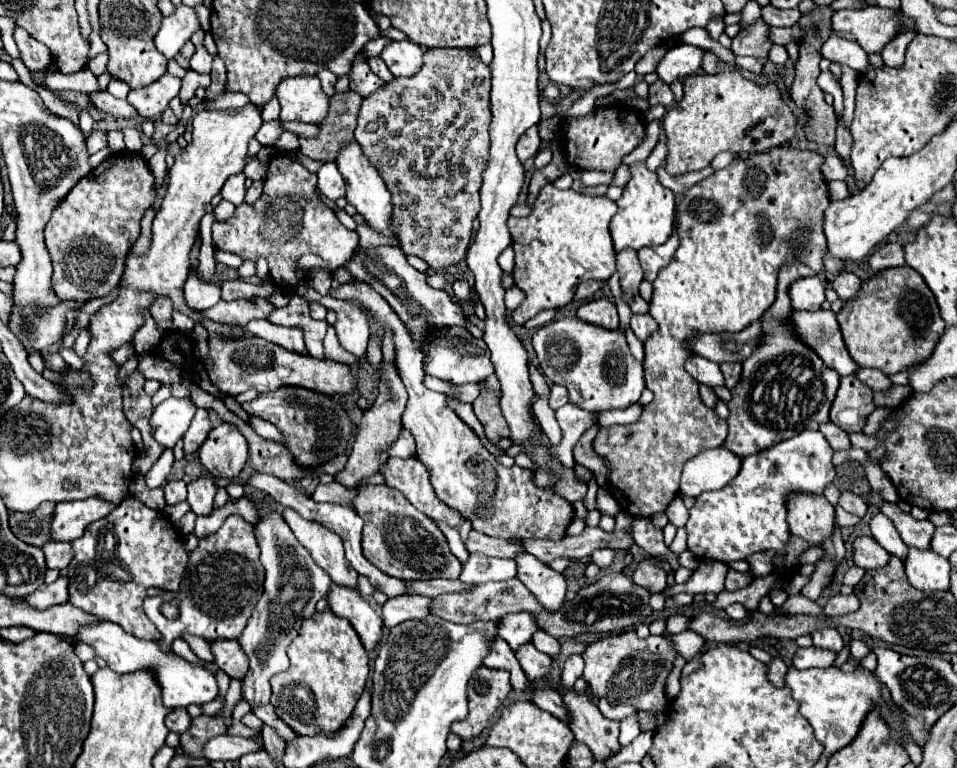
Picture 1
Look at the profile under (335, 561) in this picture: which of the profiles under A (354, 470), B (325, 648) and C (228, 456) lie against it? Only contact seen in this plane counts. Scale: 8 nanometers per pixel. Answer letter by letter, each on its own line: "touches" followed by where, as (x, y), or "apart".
A: apart
B: apart
C: apart

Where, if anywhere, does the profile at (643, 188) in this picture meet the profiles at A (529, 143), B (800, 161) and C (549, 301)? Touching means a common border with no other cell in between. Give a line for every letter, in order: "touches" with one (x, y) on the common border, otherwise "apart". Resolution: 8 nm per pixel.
A: apart
B: touches (674, 211)
C: touches (609, 227)

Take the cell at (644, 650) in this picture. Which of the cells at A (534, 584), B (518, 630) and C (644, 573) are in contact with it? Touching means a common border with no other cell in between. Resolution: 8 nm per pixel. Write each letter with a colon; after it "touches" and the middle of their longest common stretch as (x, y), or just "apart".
A: apart
B: apart
C: apart

